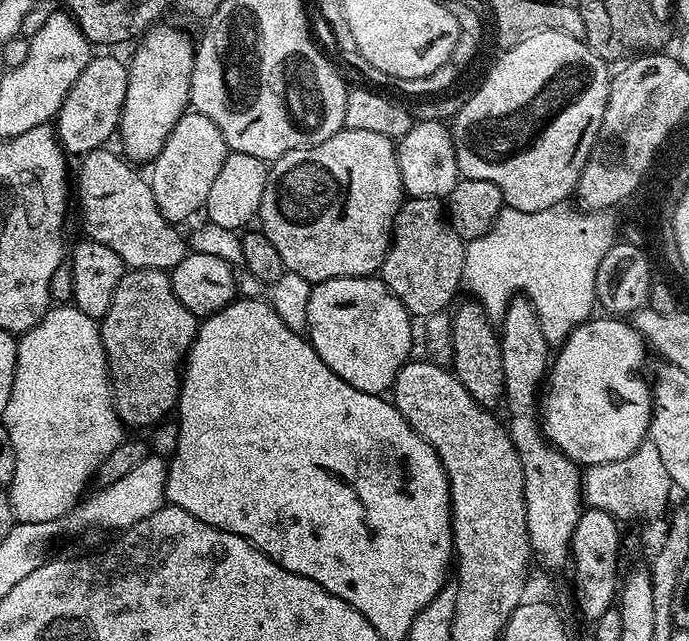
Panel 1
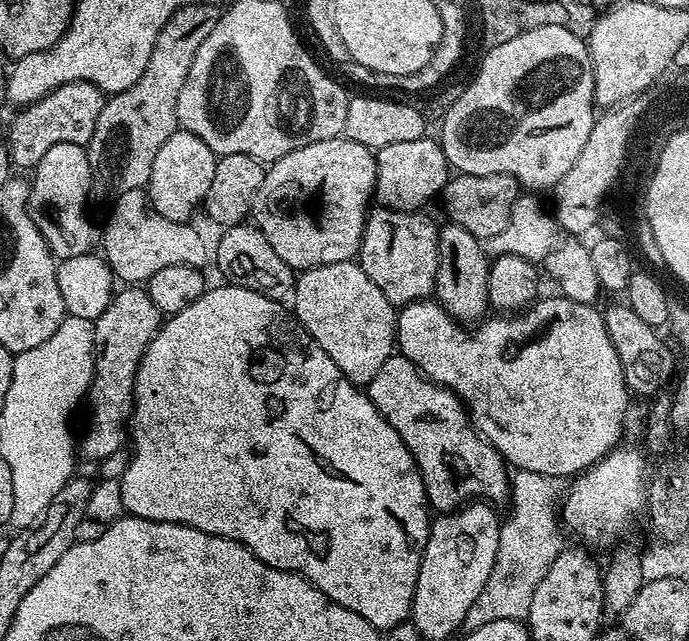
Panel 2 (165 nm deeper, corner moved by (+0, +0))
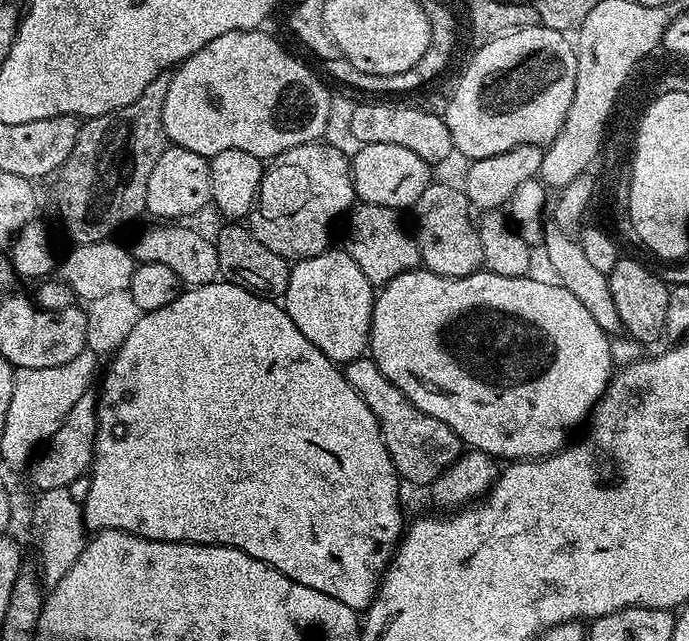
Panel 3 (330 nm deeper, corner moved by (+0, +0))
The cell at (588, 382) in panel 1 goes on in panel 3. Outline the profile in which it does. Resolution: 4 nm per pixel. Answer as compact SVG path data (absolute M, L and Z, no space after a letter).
M418 267L398 274L398 278L383 285L372 301L370 356L375 360L378 370L382 370L382 374L386 374L386 378L390 378L390 382L394 382L394 386L398 386L408 401L418 406L418 410L430 414L430 418L438 418L438 422L446 422L446 426L450 426L469 449L495 456L500 462L543 460L545 456L559 452L566 444L564 431L575 424L583 425L589 419L614 375L609 333L604 332L598 322L594 322L594 317L582 307L582 302L578 302L578 298L574 298L574 294L570 294L570 290L566 290L559 282L532 279L531 275L503 276L487 270L469 276L439 276Z

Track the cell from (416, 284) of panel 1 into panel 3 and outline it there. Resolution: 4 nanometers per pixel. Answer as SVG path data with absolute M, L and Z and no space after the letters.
M357 203L347 213L348 245L346 251L354 262L358 262L358 270L366 274L373 286L389 284L398 274L408 272L411 268L421 267L420 251L416 245L416 237L411 231L404 229L400 221L401 213L394 208L377 204Z

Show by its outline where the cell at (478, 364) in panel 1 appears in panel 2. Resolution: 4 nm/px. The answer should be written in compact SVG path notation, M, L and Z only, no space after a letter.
M448 222L440 228L438 238L438 274L435 299L458 322L479 322L489 315L488 266L490 257L485 245L462 230L462 226Z

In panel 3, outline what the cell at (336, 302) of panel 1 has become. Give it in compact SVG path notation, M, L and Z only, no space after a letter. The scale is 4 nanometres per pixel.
M325 250L317 256L305 256L291 265L282 307L294 322L294 326L298 326L298 330L302 330L302 334L306 334L306 338L310 338L310 342L314 342L314 346L318 346L318 350L326 354L326 358L330 358L338 366L343 366L369 351L374 286L368 281L366 274L358 270L358 262L354 262L354 258L350 258L347 251L332 251Z

